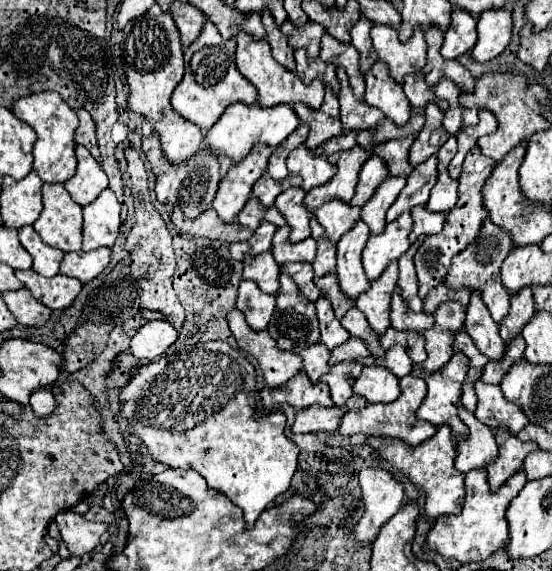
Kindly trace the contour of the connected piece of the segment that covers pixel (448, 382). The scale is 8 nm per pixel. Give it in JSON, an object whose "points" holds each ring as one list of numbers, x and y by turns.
{"points":[[455,351,441,371,429,373,423,369,413,369,411,373,423,377,427,383,427,397,417,409,417,417,433,425,447,423,455,435,467,435,467,427,457,415,457,405,461,399,461,383,467,375,469,361,467,355]]}

